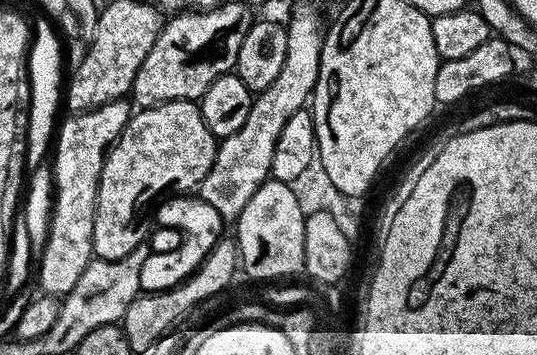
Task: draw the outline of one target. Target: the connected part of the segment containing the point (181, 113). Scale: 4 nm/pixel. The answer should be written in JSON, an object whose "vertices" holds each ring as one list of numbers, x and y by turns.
{"vertices":[[179,99,159,103,157,107,137,110,122,133,116,138,111,151,104,157,104,168,98,185,92,253,97,259,121,259,139,243,145,242,144,226,161,201,199,188,200,182,214,165,218,140,210,133,199,106,193,100]]}

